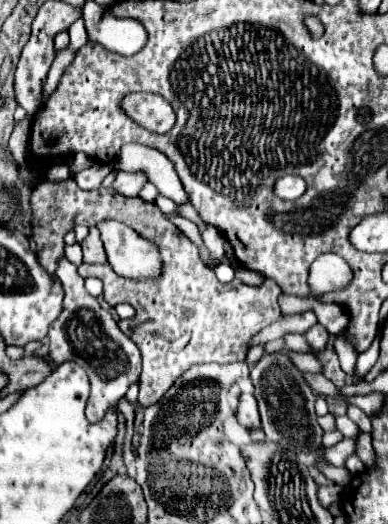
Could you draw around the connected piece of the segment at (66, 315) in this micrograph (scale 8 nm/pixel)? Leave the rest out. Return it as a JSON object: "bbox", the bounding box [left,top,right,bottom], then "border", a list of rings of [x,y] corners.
{"bbox":[48,257,142,423],"border":[[[64,257],[58,261],[56,275],[64,289],[64,303],[62,303],[62,313],[58,315],[56,323],[50,325],[50,331],[48,331],[48,337],[50,337],[48,357],[56,365],[64,361],[76,361],[86,369],[90,377],[90,385],[92,385],[92,393],[86,405],[86,419],[90,423],[98,423],[102,421],[106,409],[110,405],[116,405],[120,397],[126,395],[128,387],[138,381],[142,357],[134,341],[118,329],[118,323],[112,319],[112,315],[104,311],[90,293],[86,293],[84,279],[78,275],[76,265],[72,265]]]}

